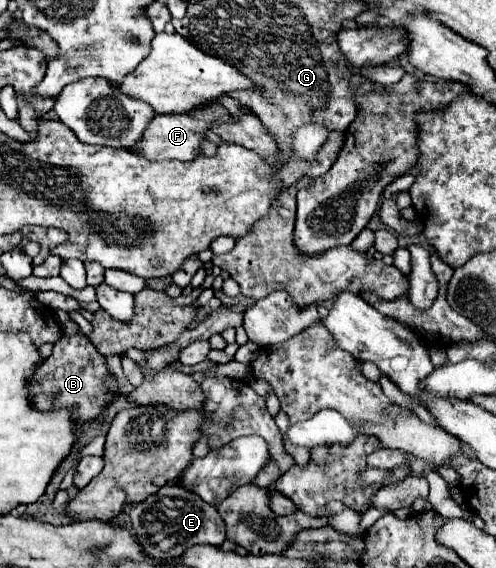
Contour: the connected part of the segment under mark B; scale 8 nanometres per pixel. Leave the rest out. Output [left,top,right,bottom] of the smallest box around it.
[32,335,114,425]

